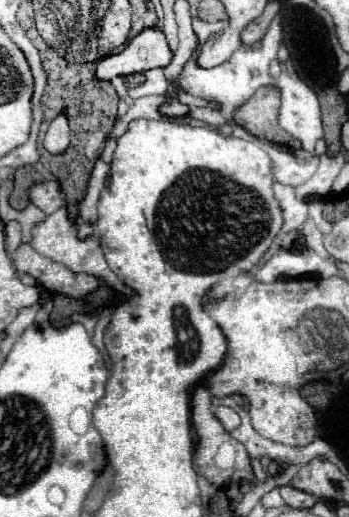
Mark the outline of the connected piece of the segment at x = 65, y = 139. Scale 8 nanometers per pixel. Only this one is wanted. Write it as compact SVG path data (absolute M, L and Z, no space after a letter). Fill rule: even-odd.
M59 113L57 119L53 119L43 139L43 145L49 153L63 153L69 147L69 123L65 119L65 113Z

